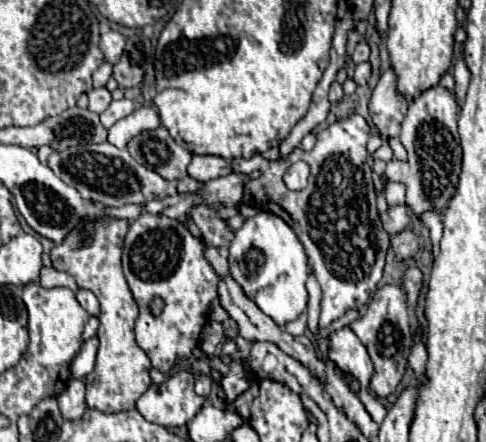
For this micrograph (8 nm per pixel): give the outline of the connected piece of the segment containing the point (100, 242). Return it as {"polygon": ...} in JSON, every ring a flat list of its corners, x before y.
{"polygon":[[104,218,102,222,82,222,74,228,62,244,54,246,50,252,52,266,56,270,74,276,80,288,88,288,96,294,100,302,100,328,98,328,98,354,96,368,86,376,86,404,104,414,116,414,122,410,132,410,136,400,148,390,150,382,150,360,146,352,134,340,134,320,138,316,138,306,122,274,120,256,122,240,126,236,128,224,120,218]]}

